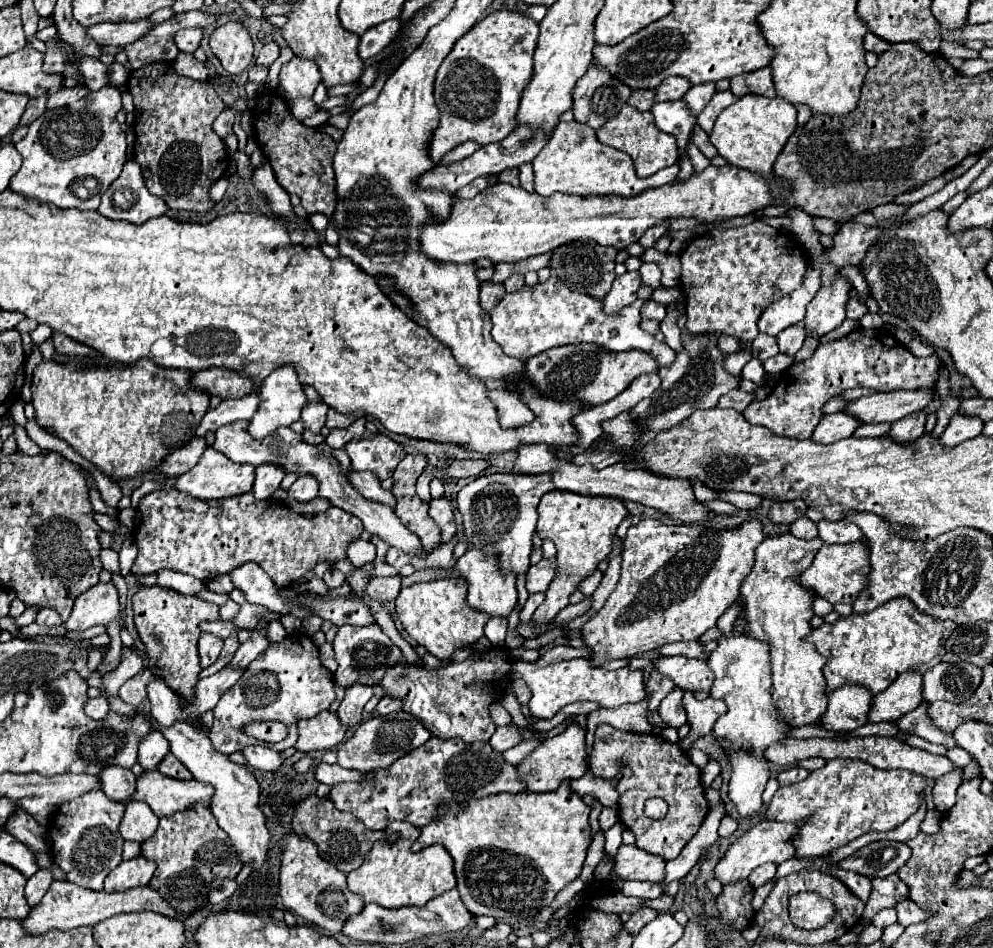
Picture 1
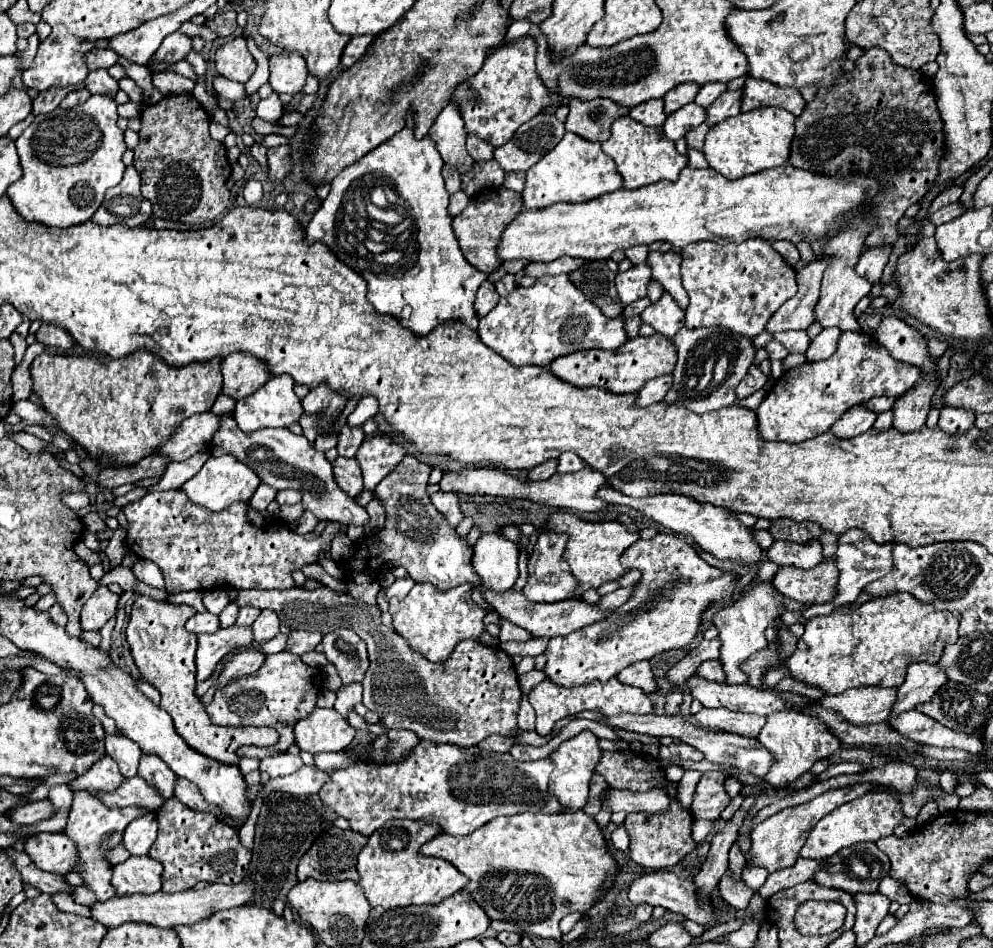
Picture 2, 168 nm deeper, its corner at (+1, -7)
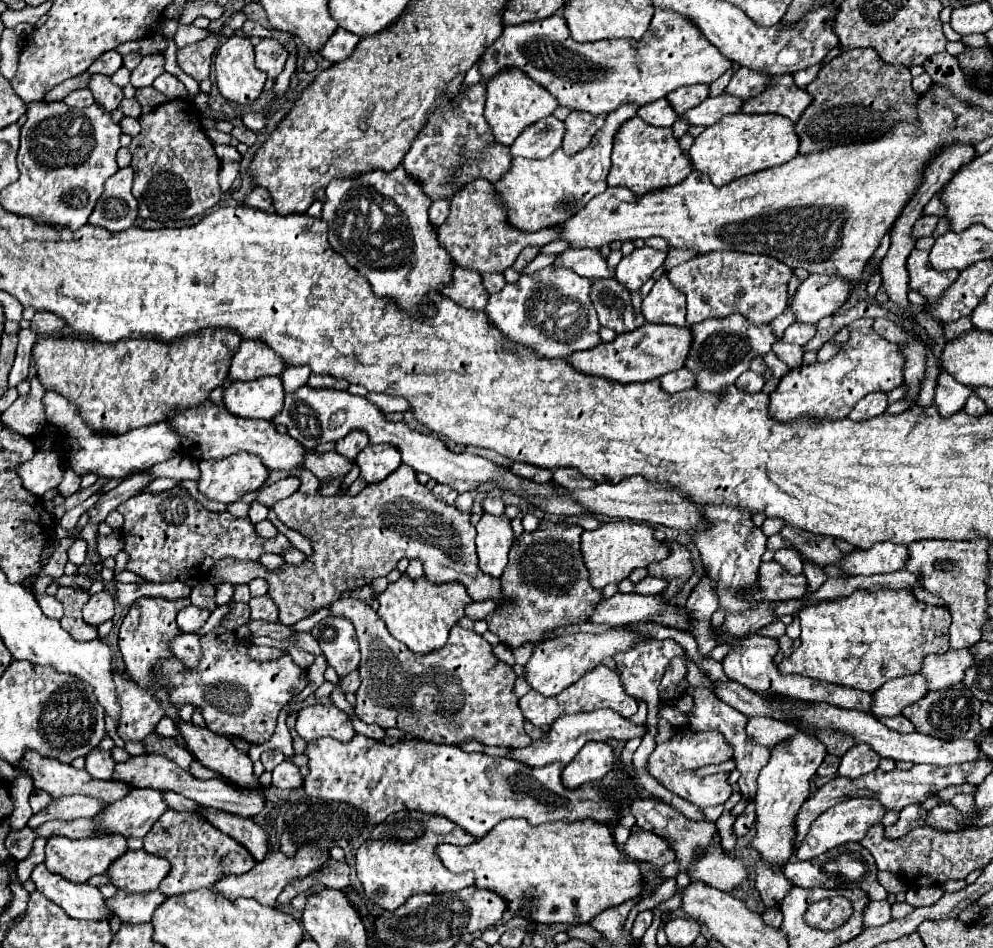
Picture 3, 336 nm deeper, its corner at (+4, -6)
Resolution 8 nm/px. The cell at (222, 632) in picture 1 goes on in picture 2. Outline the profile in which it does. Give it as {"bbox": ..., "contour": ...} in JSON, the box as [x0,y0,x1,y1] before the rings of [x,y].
{"bbox":[185,611,219,633],"contour":[[[203,611],[203,613],[195,613],[187,623],[185,629],[191,633],[215,633],[219,629],[219,617]]]}

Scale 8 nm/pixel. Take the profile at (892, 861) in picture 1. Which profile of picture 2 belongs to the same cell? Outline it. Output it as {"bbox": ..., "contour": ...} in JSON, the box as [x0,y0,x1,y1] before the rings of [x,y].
{"bbox":[813,843,889,895],"contour":[[[853,843],[851,847],[837,851],[837,855],[821,861],[821,869],[813,875],[813,879],[823,887],[841,889],[855,895],[855,893],[877,893],[879,881],[887,873],[889,873],[889,857],[883,851],[879,851],[875,843]]]}

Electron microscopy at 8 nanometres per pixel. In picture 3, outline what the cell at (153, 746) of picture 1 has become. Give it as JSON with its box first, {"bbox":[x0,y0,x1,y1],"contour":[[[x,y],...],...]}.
{"bbox":[160,790,198,812],"contour":[[[162,790],[160,792],[162,794],[162,798],[166,798],[166,804],[172,808],[172,810],[186,810],[186,812],[190,812],[190,810],[196,810],[198,808],[198,804],[196,802],[190,802],[190,800],[186,800],[182,794],[178,794],[178,792],[172,792],[172,790]]]}

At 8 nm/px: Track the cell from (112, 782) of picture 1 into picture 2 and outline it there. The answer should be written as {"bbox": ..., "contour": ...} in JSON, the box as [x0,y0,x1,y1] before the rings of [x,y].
{"bbox":[71,757,123,791],"contour":[[[103,757],[93,767],[89,767],[83,775],[79,775],[71,787],[73,789],[95,789],[95,791],[113,791],[123,781],[123,775],[117,763],[111,757]]]}

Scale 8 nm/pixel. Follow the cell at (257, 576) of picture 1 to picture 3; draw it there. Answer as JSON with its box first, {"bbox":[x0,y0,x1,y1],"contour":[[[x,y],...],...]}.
{"bbox":[326,598,530,748],"contour":[[[340,598],[326,606],[330,616],[344,616],[356,628],[362,660],[358,666],[362,684],[356,692],[356,714],[382,728],[400,728],[406,734],[436,744],[460,744],[468,740],[486,746],[526,748],[530,736],[524,732],[524,716],[514,694],[516,672],[500,662],[492,646],[476,632],[454,626],[442,650],[414,654],[386,630],[382,618],[368,602]]]}

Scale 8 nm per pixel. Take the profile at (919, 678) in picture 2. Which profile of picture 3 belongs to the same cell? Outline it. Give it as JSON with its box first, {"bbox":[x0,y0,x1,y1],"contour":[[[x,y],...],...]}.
{"bbox":[920,650,974,690],"contour":[[[948,650],[946,654],[930,654],[922,664],[920,674],[928,682],[928,690],[942,690],[958,684],[964,678],[964,670],[974,664],[968,650]]]}

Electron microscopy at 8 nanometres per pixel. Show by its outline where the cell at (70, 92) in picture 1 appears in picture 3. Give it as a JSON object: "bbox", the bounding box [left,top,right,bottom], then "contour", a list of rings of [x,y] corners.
{"bbox":[64,88,94,108],"contour":[[[82,88],[82,90],[76,90],[72,94],[68,94],[64,98],[64,102],[72,108],[84,108],[84,106],[90,106],[94,104],[94,98],[92,98],[92,92],[88,88]]]}

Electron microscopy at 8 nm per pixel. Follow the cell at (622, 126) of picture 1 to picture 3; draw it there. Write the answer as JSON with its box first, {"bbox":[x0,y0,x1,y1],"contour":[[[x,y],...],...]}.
{"bbox":[608,118,692,194],"contour":[[[642,118],[626,120],[616,136],[612,150],[612,168],[608,174],[608,186],[626,186],[634,194],[646,194],[658,188],[674,186],[692,172],[692,162],[684,156],[678,140],[672,136],[672,128],[654,128]]]}

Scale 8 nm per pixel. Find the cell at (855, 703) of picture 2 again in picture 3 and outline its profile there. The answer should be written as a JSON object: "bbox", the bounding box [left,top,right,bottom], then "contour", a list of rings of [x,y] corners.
{"bbox":[870,674,928,718],"contour":[[[920,674],[900,676],[886,682],[882,688],[874,690],[874,706],[870,706],[870,714],[876,718],[898,716],[904,706],[914,704],[928,692],[926,680]]]}

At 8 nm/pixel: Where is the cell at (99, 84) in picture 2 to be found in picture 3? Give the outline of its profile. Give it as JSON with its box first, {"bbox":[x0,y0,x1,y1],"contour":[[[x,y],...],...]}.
{"bbox":[88,74,124,112],"contour":[[[92,74],[88,88],[92,90],[96,104],[100,104],[108,112],[116,110],[118,102],[124,98],[122,96],[122,88],[120,86],[114,86],[110,82],[110,76],[104,76],[104,74],[100,74],[100,76],[98,74]]]}

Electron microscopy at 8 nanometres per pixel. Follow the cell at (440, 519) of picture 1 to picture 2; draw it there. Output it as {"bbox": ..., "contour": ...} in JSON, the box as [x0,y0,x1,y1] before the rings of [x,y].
{"bbox":[431,491,463,527],"contour":[[[437,491],[435,495],[431,495],[433,505],[447,517],[447,521],[455,527],[461,519],[463,519],[463,511],[461,511],[461,501],[455,493],[445,493],[445,491]]]}

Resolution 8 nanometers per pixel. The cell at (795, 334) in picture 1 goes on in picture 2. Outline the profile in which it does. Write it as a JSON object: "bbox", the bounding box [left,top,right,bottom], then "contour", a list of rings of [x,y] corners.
{"bbox":[775,331,811,353],"contour":[[[781,331],[775,335],[775,339],[783,343],[791,353],[805,353],[811,341],[807,331]]]}

